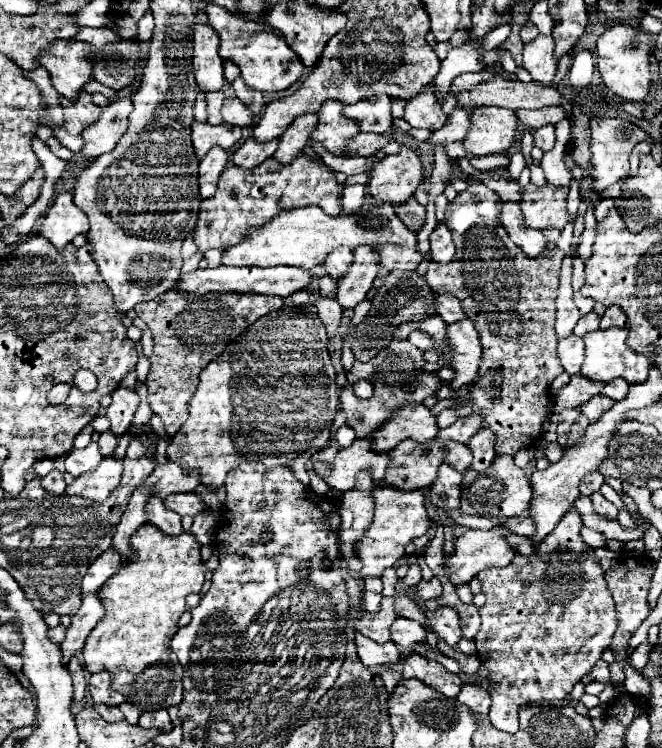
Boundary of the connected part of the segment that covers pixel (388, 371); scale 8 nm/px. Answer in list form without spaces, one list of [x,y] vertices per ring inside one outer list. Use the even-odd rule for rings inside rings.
[[[392,339],[392,343],[386,349],[382,349],[372,361],[354,363],[354,369],[348,373],[348,385],[344,387],[340,395],[340,403],[346,411],[348,425],[356,431],[358,437],[368,437],[380,423],[384,423],[384,419],[388,419],[388,415],[392,415],[404,403],[422,403],[428,395],[432,395],[438,389],[440,379],[436,373],[424,373],[424,371],[412,369],[422,365],[424,365],[422,351],[416,349],[410,341],[396,341],[396,339]],[[358,379],[370,379],[374,383],[372,399],[358,399],[354,395],[352,385]]]

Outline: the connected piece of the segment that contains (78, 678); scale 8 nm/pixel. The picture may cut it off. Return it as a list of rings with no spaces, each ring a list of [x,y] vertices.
[[[76,657],[68,663],[68,673],[70,673],[72,685],[74,685],[74,701],[82,701],[84,695],[86,695],[88,673],[86,673],[86,669],[80,665],[80,661]]]

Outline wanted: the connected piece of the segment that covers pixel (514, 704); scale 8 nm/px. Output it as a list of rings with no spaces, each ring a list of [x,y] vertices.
[[[570,509],[560,519],[556,529],[548,533],[546,539],[536,547],[534,555],[516,555],[508,567],[488,569],[478,575],[486,603],[478,609],[482,623],[474,637],[474,643],[480,661],[488,671],[492,695],[490,721],[500,731],[516,731],[518,707],[564,699],[566,695],[570,695],[572,687],[600,661],[616,631],[616,611],[612,595],[604,581],[604,571],[596,563],[594,555],[590,555],[594,549],[582,541],[580,527],[580,513],[576,509]]]

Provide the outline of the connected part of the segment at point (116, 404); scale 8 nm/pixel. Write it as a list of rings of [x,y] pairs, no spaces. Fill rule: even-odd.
[[[116,387],[112,391],[112,403],[108,407],[108,413],[106,417],[110,419],[112,423],[112,431],[114,435],[124,435],[130,425],[132,425],[132,417],[136,413],[136,407],[138,407],[138,395],[136,391],[132,389],[126,389],[126,387]]]

